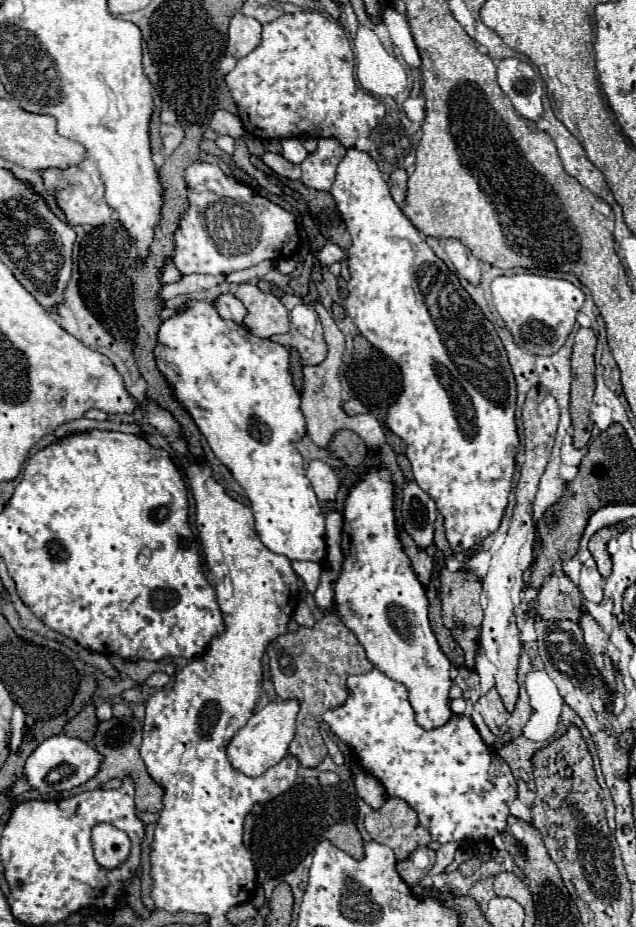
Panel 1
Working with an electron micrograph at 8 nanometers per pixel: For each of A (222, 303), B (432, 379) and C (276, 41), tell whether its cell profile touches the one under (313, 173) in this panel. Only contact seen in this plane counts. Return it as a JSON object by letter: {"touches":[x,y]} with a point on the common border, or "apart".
{"A":"apart","B":{"touches":[336,169]},"C":{"touches":[334,138]}}

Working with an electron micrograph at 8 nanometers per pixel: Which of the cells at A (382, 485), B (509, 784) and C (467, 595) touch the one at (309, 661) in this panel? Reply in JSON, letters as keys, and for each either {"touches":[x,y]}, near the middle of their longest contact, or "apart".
{"A":{"touches":[356,638]},"B":{"touches":[347,691]},"C":"apart"}

